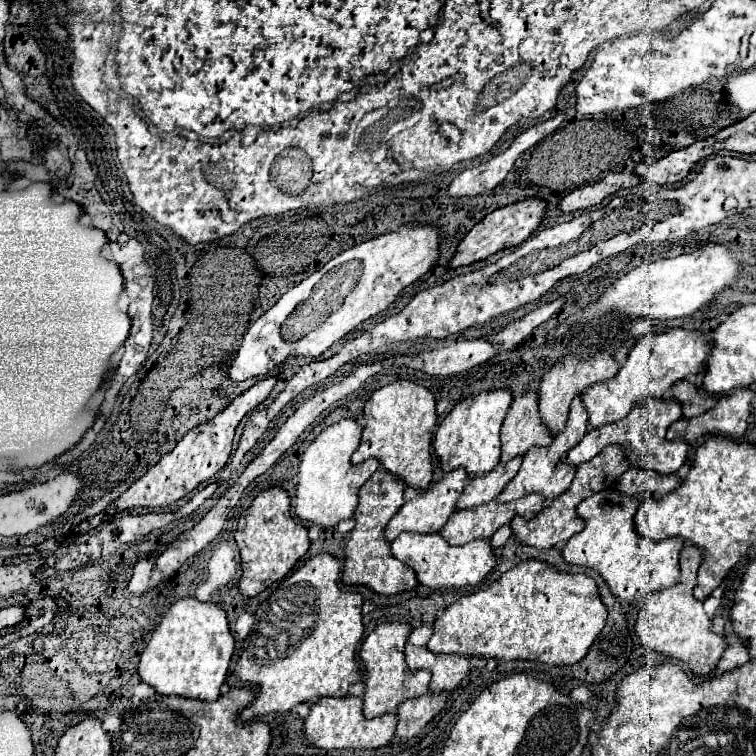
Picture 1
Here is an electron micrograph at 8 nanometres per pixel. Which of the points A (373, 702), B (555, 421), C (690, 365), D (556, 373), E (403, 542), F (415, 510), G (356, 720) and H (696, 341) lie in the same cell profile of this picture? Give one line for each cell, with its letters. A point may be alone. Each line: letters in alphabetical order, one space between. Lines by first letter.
A
B D
C H
E
F
G

